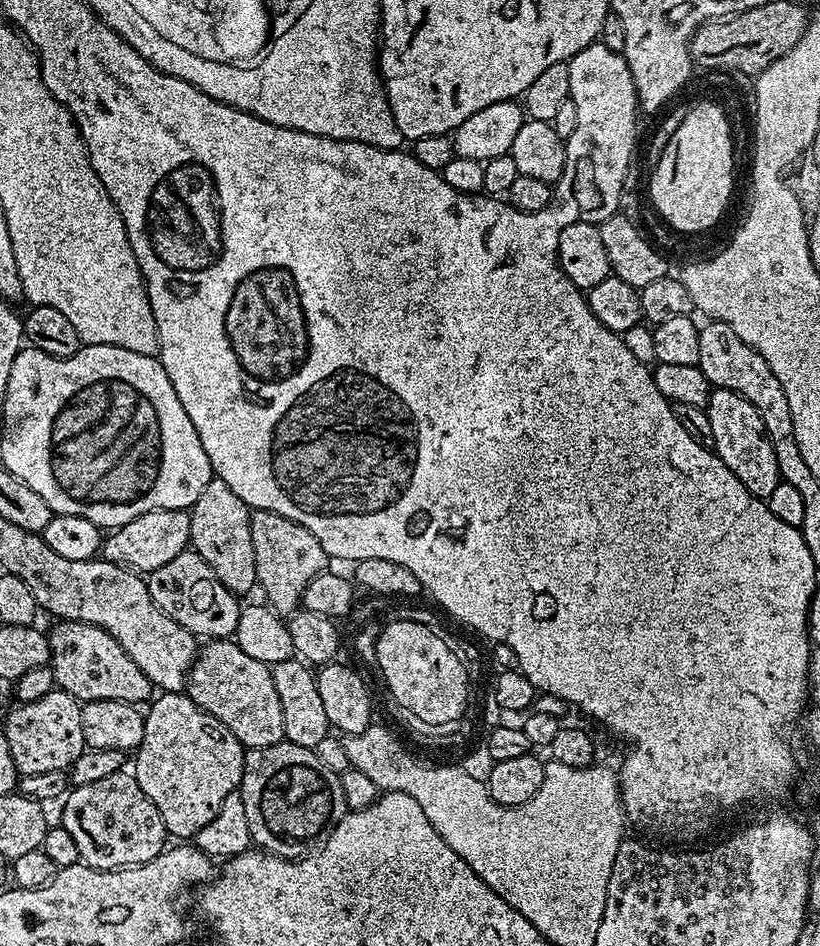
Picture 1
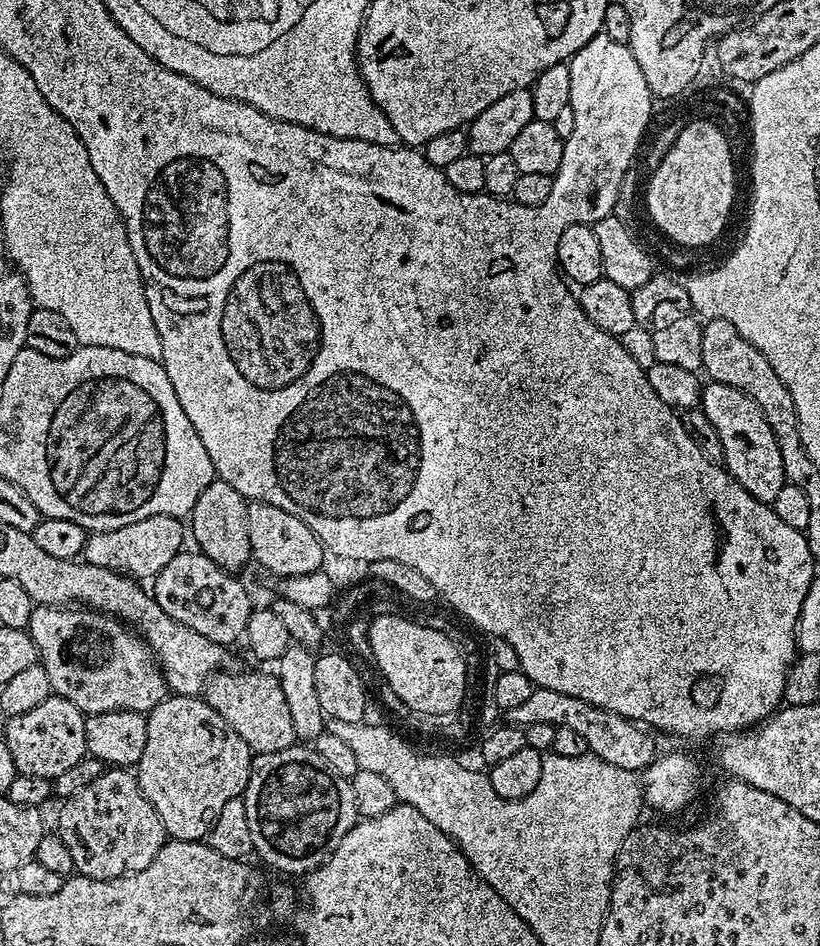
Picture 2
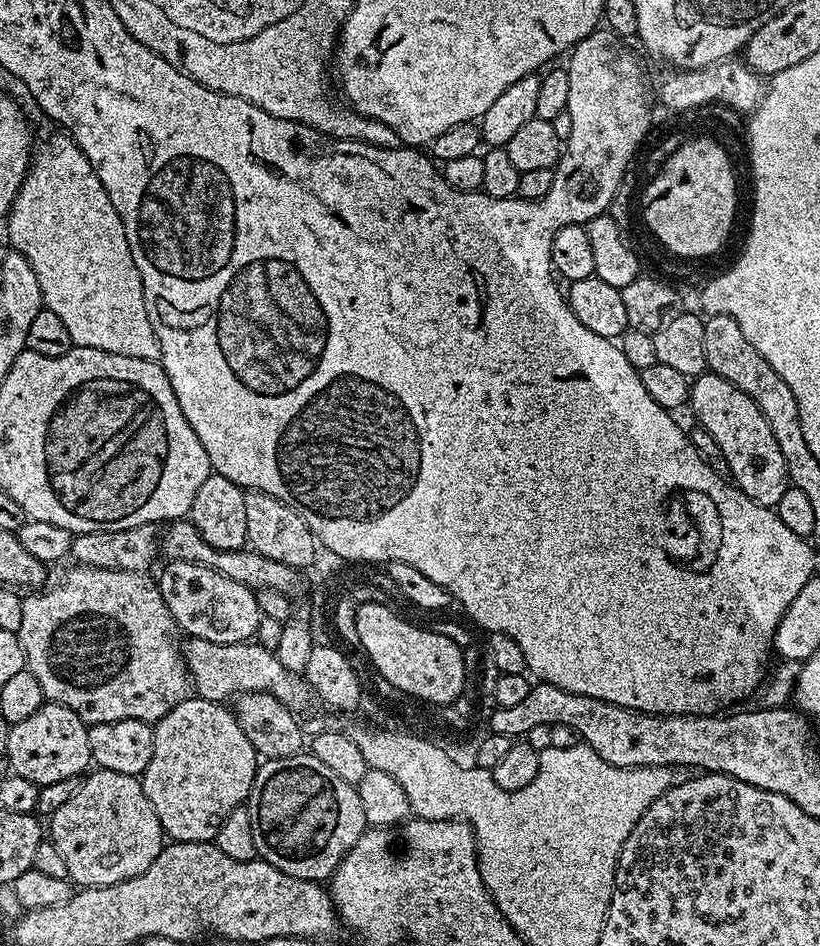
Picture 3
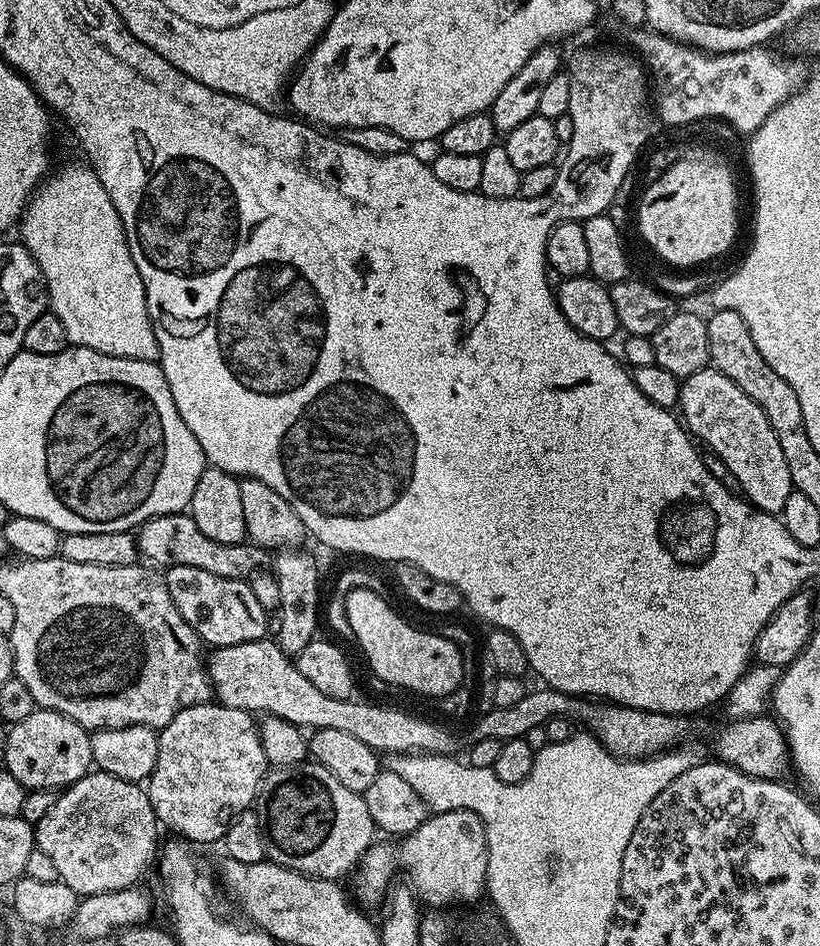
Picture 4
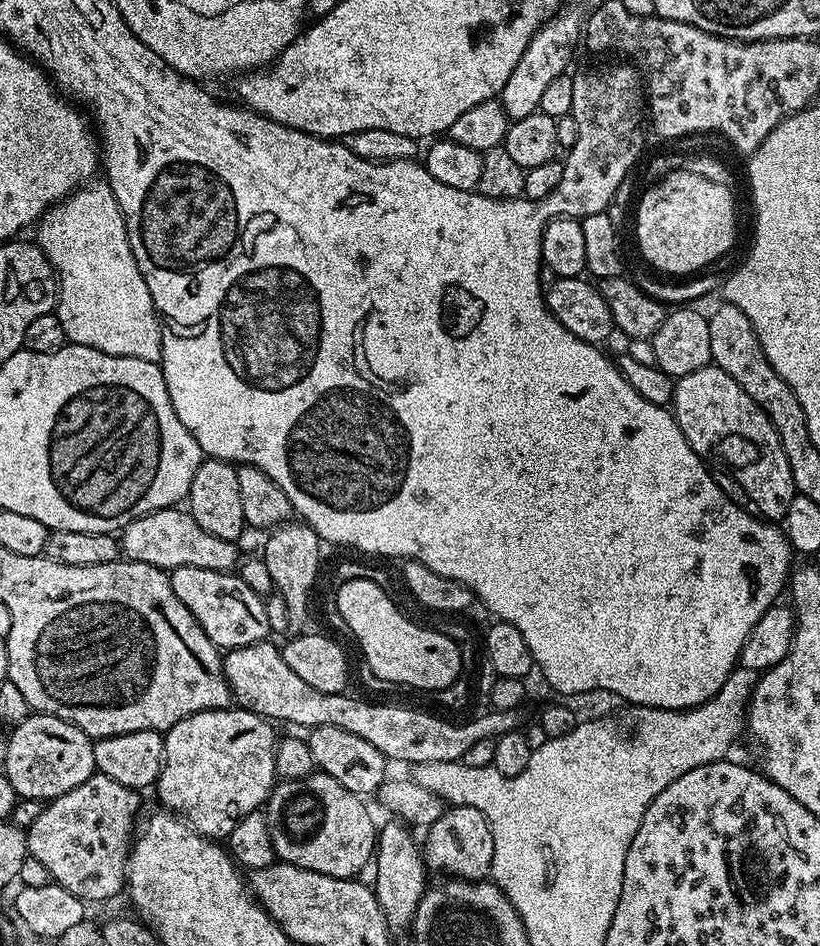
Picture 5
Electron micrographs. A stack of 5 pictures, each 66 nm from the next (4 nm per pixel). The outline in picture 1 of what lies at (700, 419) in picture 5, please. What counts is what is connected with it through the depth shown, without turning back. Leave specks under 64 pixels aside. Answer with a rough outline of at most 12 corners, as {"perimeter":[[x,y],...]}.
{"perimeter":[[713,388],[714,451],[766,498],[781,482],[758,410]]}

